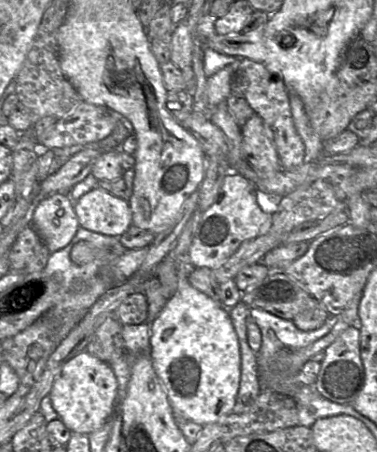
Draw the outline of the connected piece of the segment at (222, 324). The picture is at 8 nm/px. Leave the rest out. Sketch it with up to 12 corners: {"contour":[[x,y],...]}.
{"contour":[[187,279],[151,323],[173,410],[232,412],[240,347],[229,309]]}

